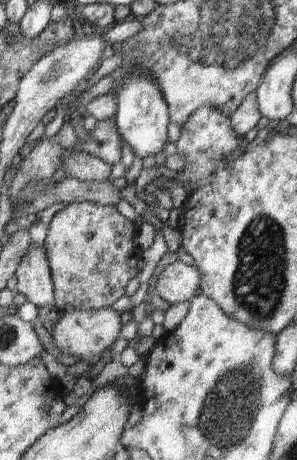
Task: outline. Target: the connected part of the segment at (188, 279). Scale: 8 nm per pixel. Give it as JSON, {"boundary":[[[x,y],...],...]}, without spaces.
{"boundary":[[[178,260],[159,274],[154,293],[172,306],[191,301],[200,290],[200,283],[201,274],[196,266]]]}

